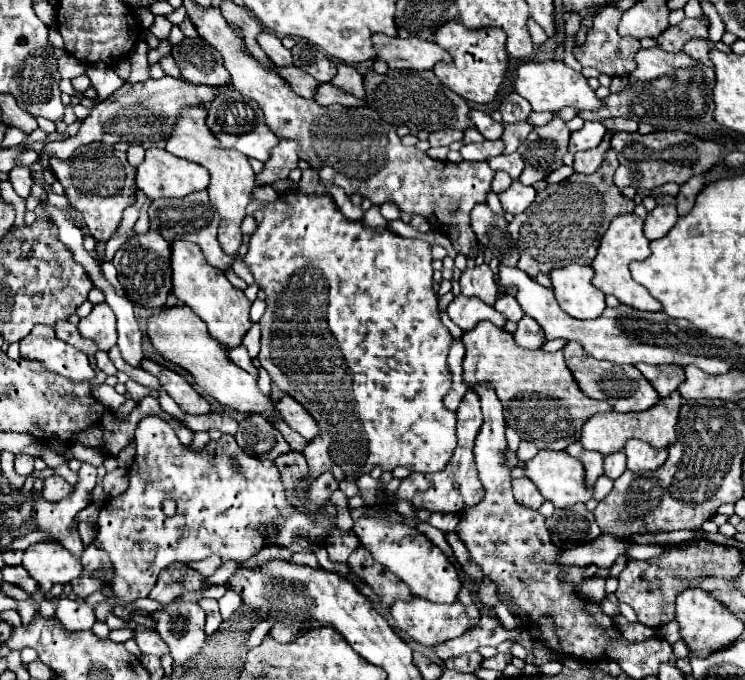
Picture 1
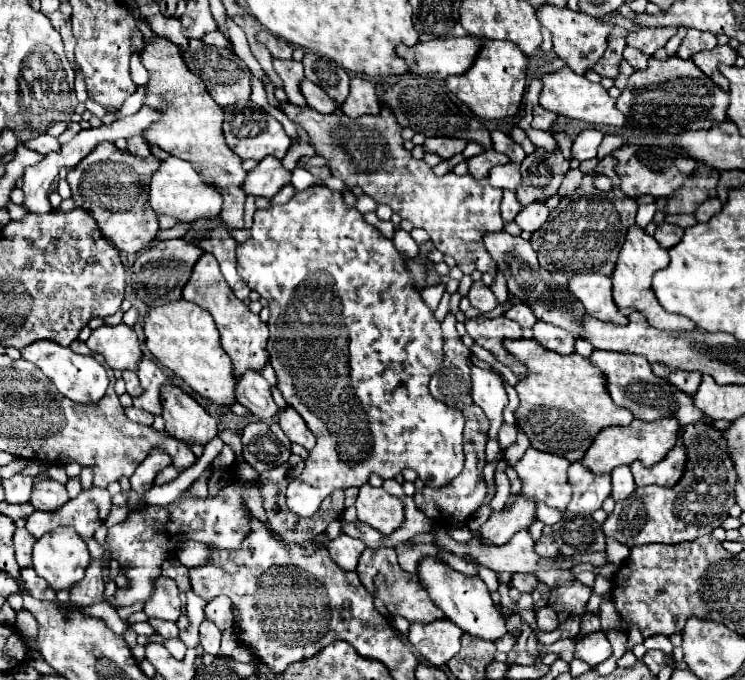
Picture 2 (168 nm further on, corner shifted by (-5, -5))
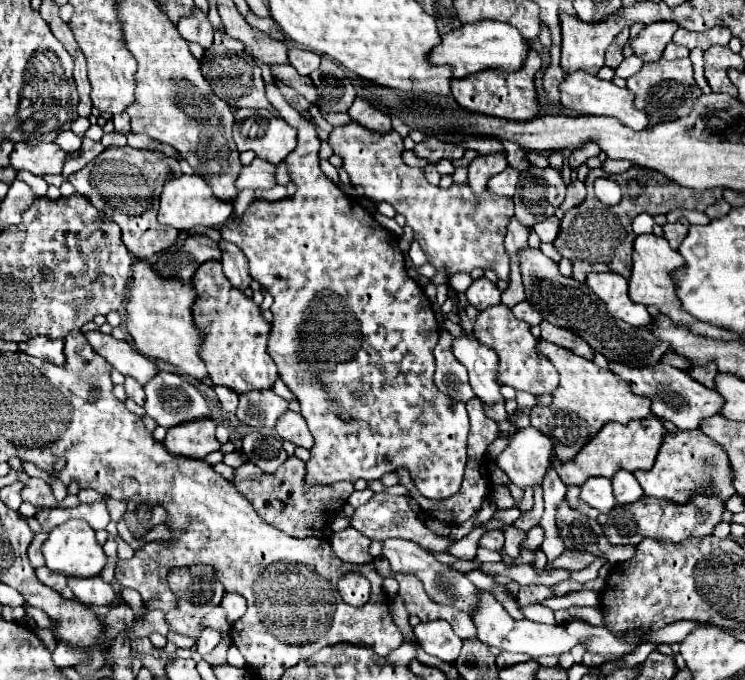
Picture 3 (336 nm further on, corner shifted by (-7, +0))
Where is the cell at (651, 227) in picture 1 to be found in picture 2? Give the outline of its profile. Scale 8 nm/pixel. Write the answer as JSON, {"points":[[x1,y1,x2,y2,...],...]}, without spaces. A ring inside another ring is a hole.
{"points":[[662,223,662,225,656,229,654,239,656,239,664,249,670,249,670,247,674,247,676,243,680,243,682,235,684,235,684,229,682,229,682,227]]}

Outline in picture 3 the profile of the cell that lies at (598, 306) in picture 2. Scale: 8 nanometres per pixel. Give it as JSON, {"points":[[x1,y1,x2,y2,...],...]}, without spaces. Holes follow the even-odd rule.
{"points":[[614,272,588,274,586,284,606,304,610,316,620,318,632,326,646,326,650,322,650,314,646,312,646,306,630,302,628,280,622,278,620,274]]}

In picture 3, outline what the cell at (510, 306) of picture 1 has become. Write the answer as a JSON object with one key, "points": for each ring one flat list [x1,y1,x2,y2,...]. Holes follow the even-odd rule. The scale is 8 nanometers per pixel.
{"points":[[520,302,518,306,514,306,512,308,512,312,516,314,516,318,518,320,524,320,524,322,528,322,530,326,536,326,536,324,540,324,542,322,542,314,540,312,536,312,532,306,530,306,530,302]]}

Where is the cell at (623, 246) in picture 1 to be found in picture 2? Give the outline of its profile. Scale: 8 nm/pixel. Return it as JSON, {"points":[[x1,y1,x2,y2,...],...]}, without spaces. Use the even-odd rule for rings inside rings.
{"points":[[630,227,628,235,626,235,626,243,618,255,618,263,616,263,616,271,612,273,612,283,614,283,614,301,616,305,622,307,632,307,640,313,644,313,648,317,648,323,652,323,652,327,660,329,660,331,692,331,696,329,694,321,688,321,686,317,674,315,664,311,664,307,658,303,654,291,652,291,652,275,664,267,668,267,670,257,668,251,662,249,658,245,658,241,650,235,644,233,644,229,640,227]]}

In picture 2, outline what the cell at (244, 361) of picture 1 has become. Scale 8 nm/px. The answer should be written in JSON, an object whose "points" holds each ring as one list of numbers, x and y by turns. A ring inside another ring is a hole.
{"points":[[250,371,248,375,244,375,244,379,238,381,236,401,244,405,254,417,260,417,260,419,272,419,280,411,272,399,270,385,256,371]]}

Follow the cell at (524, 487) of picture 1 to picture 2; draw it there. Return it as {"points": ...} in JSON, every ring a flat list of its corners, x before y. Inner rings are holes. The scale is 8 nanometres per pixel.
{"points":[[518,495,512,507,506,507,502,513,492,513,490,519,478,529,478,535,482,535,482,539,490,541,492,545,504,545,516,531,528,527,534,519,534,501]]}

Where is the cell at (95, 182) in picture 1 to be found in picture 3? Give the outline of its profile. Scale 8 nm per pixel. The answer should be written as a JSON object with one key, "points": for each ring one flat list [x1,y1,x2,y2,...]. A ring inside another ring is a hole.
{"points":[[108,146,88,166,74,172,68,180,78,194,86,196,90,204,94,204,112,222,120,226,124,246,136,258,144,260,154,256,156,252,166,250,176,242,178,230,172,226,162,226,156,220,156,212,158,212,158,198,164,182,178,174,182,174,178,160,166,156,164,152,138,150,130,146]]}

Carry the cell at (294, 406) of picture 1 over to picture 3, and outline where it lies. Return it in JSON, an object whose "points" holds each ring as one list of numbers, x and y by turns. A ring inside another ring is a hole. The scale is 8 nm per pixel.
{"points":[[286,410,276,422,276,432,282,440,290,440,296,446,304,446,304,448,314,446,312,434,310,434,310,430,306,426,306,420,302,418,300,412]]}

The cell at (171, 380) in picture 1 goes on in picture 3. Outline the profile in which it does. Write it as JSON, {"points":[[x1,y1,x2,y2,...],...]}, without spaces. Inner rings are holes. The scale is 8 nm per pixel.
{"points":[[202,418,202,422,184,422,182,426,172,426,166,432,164,446,172,454,188,458,204,458,206,454,220,448,214,436,216,422,212,418]]}

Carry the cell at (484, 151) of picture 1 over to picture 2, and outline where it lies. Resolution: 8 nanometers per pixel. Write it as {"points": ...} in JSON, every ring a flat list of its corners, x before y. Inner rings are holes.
{"points":[[492,149,492,151,484,151,484,153,468,159,468,169,470,169,470,175,474,179,484,179,484,177,488,177,488,173,490,173,492,167,504,165,508,161,510,159,506,155,502,155,502,153,498,153,498,151]]}

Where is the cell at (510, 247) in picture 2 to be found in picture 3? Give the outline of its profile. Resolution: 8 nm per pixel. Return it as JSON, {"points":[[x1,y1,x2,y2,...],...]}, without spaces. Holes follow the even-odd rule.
{"points":[[522,248,518,250,520,260,520,274,526,290,526,300,544,316,544,320,562,326,566,330,574,330,580,338,584,338,596,352,606,356,608,360,616,360,630,366,648,366,660,362,662,354,668,352,666,342,656,340,650,332,630,326,622,320,610,318,604,308,604,302,582,282,574,278,564,278,558,272,558,264,546,258,538,248],[564,288,578,288,578,292,564,292]]}

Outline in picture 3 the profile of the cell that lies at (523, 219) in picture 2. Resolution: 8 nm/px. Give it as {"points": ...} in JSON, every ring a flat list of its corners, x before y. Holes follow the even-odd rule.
{"points":[[550,216,550,218,544,218,542,222,536,222,532,228,540,236,542,242,550,244,550,242,554,242,554,238,558,234,558,224,560,224,560,220,556,216]]}

